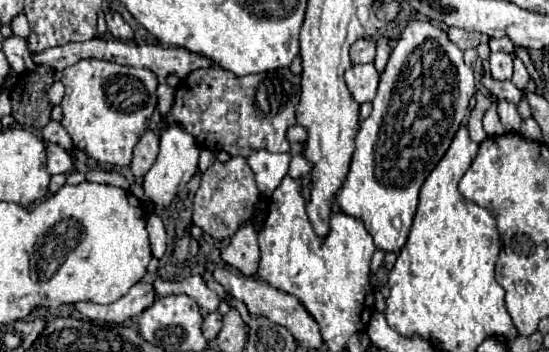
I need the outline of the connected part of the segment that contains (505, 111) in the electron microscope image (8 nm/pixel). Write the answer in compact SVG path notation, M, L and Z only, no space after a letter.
M498 101L498 115L500 115L500 121L502 121L506 131L518 131L520 129L522 119L520 119L520 113L518 113L514 103Z

